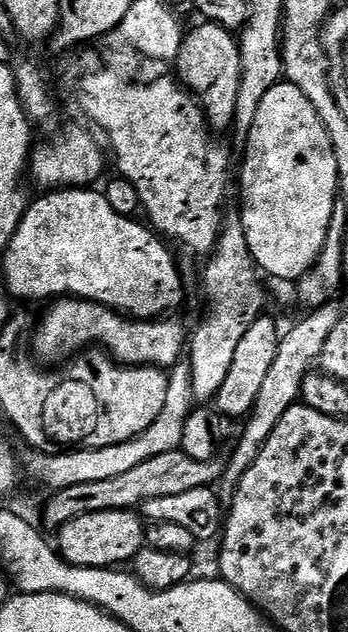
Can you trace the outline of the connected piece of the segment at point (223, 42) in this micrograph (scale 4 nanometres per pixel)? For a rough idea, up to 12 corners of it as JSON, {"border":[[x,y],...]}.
{"border":[[210,21],[183,36],[177,78],[216,132],[235,122],[236,36]]}

